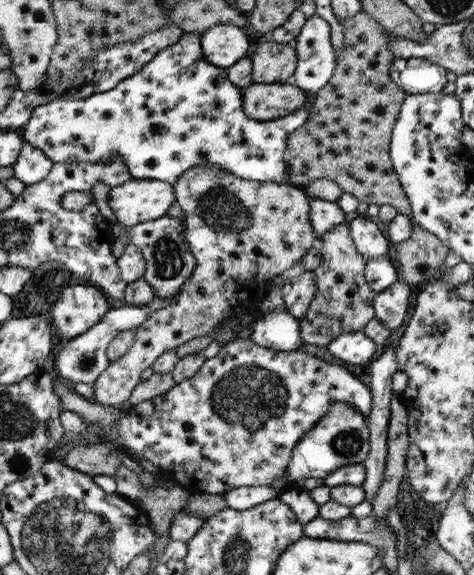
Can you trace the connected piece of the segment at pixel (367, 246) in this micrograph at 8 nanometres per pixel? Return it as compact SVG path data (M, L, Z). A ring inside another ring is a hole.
M359 215L350 222L349 233L358 249L366 259L380 258L392 252L392 245L382 235L376 222Z

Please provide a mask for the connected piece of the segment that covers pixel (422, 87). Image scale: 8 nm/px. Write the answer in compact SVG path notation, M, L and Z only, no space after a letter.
M400 58L390 66L390 79L407 94L442 91L448 84L448 71L425 58Z

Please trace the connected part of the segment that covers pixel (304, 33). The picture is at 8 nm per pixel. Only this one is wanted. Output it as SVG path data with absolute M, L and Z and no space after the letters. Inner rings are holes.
M318 15L308 18L300 34L298 34L293 42L293 46L297 51L298 62L291 83L294 86L306 90L306 96L308 96L306 103L304 103L298 111L294 111L294 113L290 113L286 115L286 117L266 121L265 123L260 123L257 119L252 119L245 114L245 107L242 106L243 88L229 79L229 75L226 74L224 68L214 66L213 63L210 63L209 60L205 58L201 40L202 34L184 32L184 36L182 36L180 40L176 40L176 44L162 48L158 51L156 56L153 56L153 58L146 63L146 66L142 67L140 72L136 72L136 74L122 79L112 90L90 94L89 97L86 96L85 98L75 98L74 96L62 97L60 100L50 100L48 104L38 106L38 108L30 114L30 118L28 118L28 122L26 122L25 126L20 129L21 133L24 135L24 141L28 141L30 144L34 145L34 147L39 148L39 150L54 163L112 161L113 158L122 158L122 161L126 163L126 167L128 167L128 171L130 171L130 175L132 175L134 179L156 179L174 184L178 181L178 178L181 178L188 170L194 169L194 166L210 164L210 167L226 170L226 172L230 172L230 174L234 174L234 176L238 176L238 178L244 178L246 181L282 183L288 178L286 150L288 150L289 134L292 134L296 129L300 129L302 125L308 122L310 118L310 108L312 108L314 100L316 100L316 94L318 94L318 90L324 88L324 86L328 84L337 63L337 53L330 42L330 26L328 22Z

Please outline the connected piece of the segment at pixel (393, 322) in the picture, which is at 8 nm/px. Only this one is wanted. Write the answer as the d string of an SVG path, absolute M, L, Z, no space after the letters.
M400 279L390 288L377 293L372 301L375 318L391 330L402 326L410 308L411 289L412 286Z

